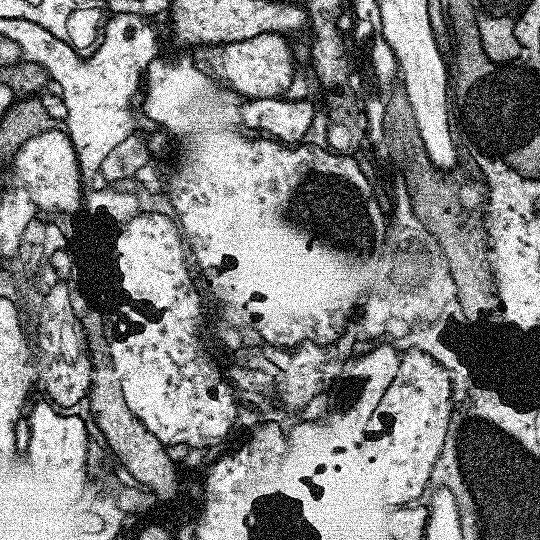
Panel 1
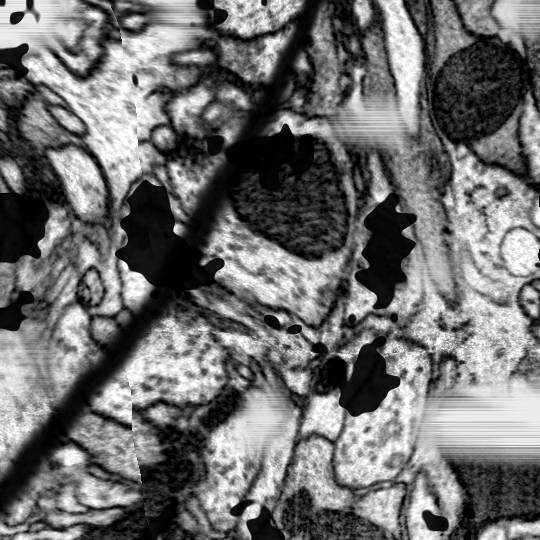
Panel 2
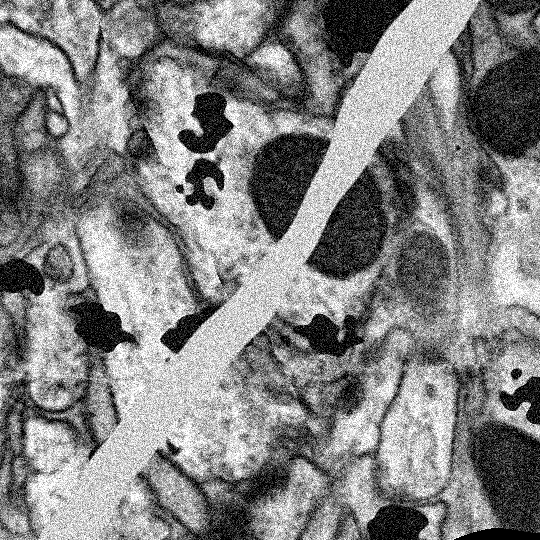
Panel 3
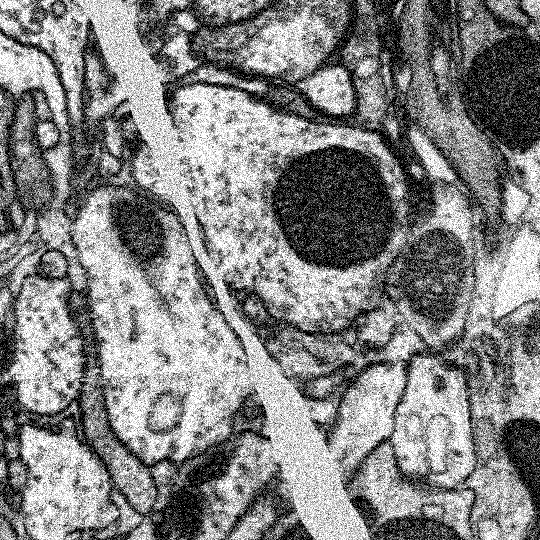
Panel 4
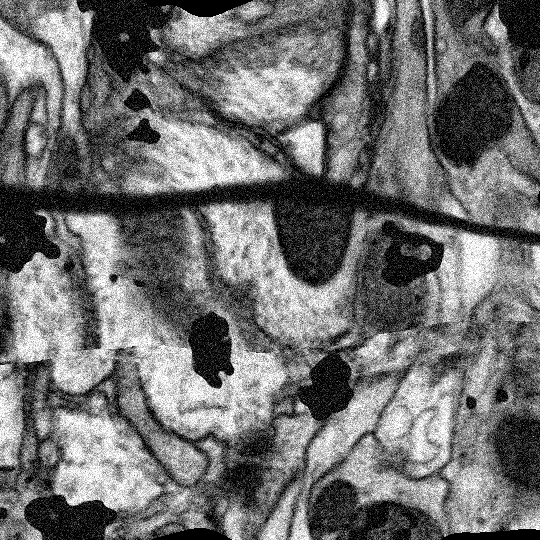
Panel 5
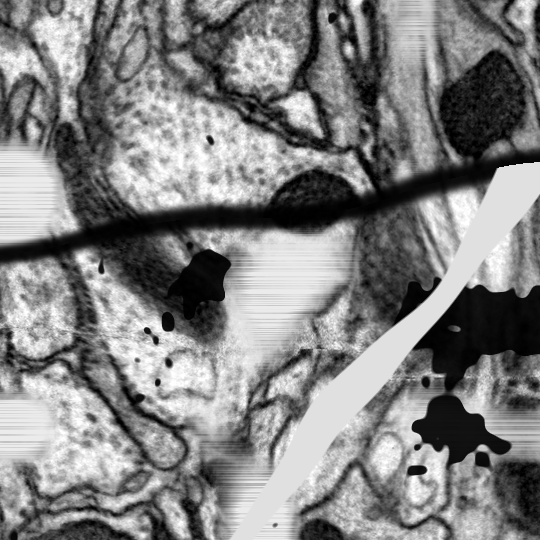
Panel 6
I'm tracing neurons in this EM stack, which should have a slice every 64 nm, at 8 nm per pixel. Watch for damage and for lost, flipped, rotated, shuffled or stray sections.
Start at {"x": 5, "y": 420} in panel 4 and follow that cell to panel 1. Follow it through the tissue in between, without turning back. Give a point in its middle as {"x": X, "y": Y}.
{"x": 23, "y": 430}

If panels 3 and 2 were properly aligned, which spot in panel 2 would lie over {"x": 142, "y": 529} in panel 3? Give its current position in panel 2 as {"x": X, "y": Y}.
{"x": 84, "y": 494}

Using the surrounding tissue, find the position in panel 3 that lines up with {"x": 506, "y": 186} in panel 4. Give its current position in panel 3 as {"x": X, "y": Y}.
{"x": 485, "y": 189}

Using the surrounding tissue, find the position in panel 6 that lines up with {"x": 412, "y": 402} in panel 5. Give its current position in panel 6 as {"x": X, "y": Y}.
{"x": 404, "y": 430}

